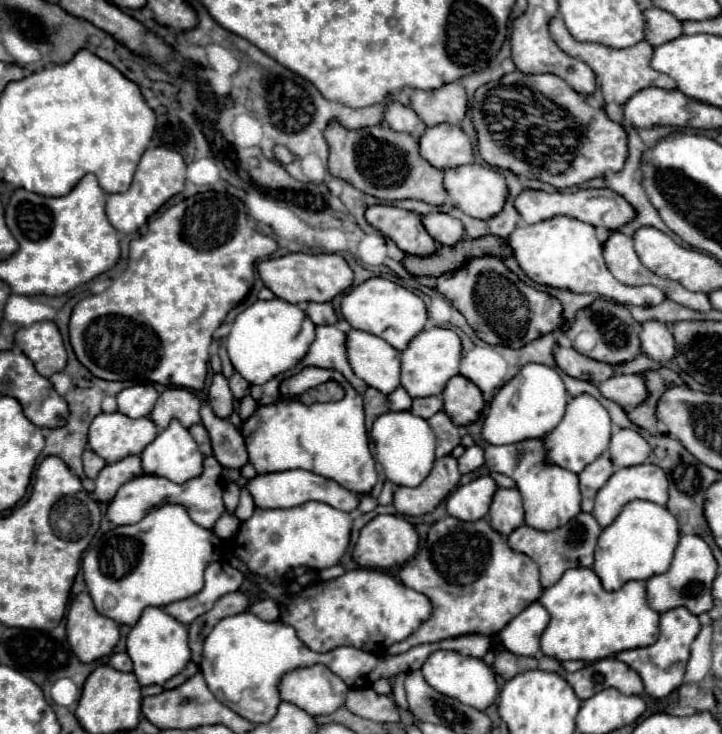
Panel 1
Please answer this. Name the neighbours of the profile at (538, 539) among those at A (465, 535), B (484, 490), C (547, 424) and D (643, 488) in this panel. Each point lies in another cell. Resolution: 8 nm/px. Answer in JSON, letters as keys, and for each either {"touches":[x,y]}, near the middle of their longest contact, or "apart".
{"A":{"touches":[527,556]},"B":"apart","C":"apart","D":{"touches":[596,519]}}

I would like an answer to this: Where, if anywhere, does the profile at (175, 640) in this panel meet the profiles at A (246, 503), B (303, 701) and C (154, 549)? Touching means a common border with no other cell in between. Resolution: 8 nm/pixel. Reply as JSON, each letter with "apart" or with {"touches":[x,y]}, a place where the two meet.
{"A":"apart","B":"apart","C":{"touches":[143,611]}}

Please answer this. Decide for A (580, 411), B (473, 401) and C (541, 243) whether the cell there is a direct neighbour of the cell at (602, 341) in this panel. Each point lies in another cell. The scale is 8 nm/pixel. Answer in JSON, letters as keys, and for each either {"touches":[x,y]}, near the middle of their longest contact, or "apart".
{"A":"apart","B":"apart","C":{"touches":[613,300]}}

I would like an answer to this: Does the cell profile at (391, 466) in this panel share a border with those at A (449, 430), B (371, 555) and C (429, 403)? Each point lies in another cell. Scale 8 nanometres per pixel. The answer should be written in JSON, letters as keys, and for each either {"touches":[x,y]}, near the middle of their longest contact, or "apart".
{"A":{"touches":[434,435]},"B":"apart","C":{"touches":[417,415]}}

